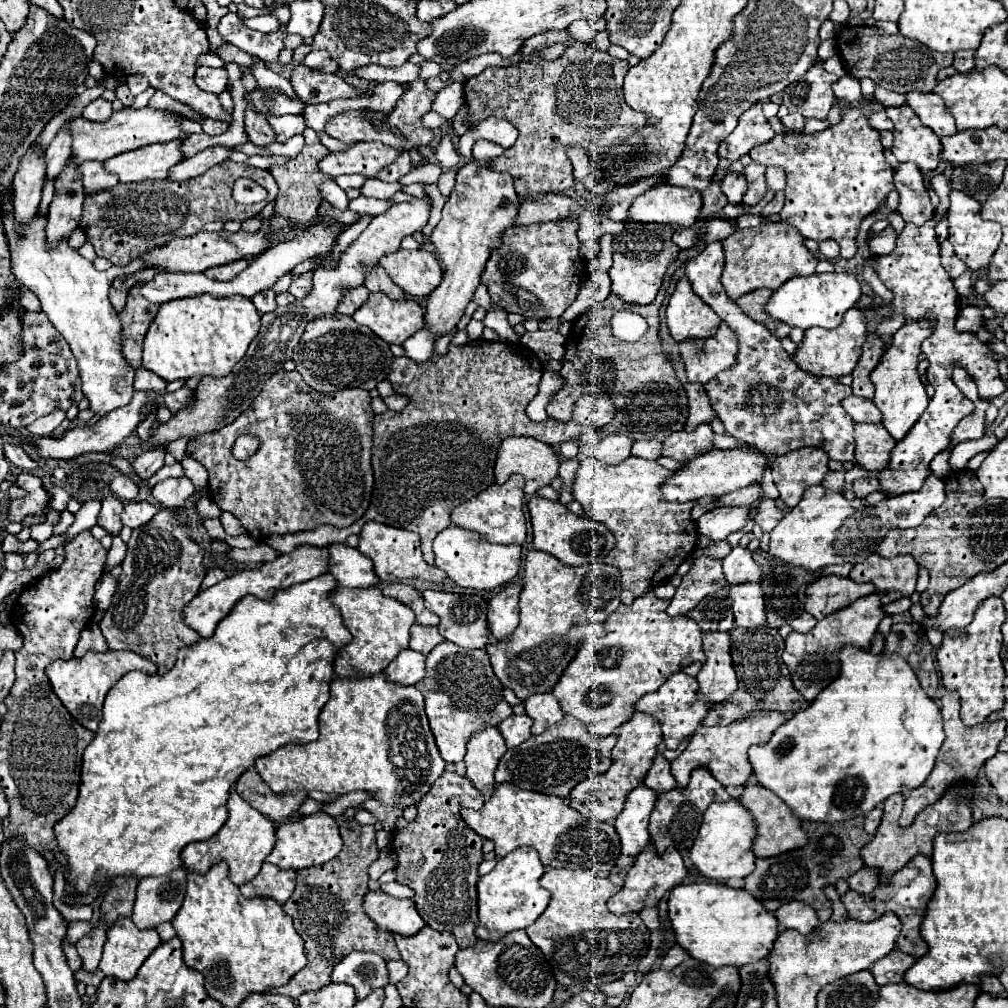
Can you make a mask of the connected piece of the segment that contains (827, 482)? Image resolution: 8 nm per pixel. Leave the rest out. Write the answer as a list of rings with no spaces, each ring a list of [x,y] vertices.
[[[828,471],[826,477],[824,477],[824,481],[822,481],[822,487],[840,491],[844,487],[844,473],[842,471]]]

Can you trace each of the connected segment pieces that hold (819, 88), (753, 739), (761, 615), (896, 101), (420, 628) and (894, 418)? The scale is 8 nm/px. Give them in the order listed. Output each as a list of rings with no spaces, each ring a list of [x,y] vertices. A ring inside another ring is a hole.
[[[816,63],[810,71],[806,71],[806,75],[802,75],[802,79],[790,83],[784,89],[782,103],[788,107],[790,113],[826,119],[834,103],[834,91],[832,91],[834,81],[836,77],[824,71],[822,63]]]
[[[756,711],[750,713],[730,725],[714,725],[714,727],[706,727],[700,725],[696,729],[696,733],[692,735],[690,743],[686,745],[686,749],[680,753],[680,757],[676,757],[672,761],[672,775],[676,777],[676,783],[680,787],[684,787],[690,779],[692,769],[696,767],[708,767],[712,771],[712,775],[716,775],[716,779],[728,787],[728,785],[746,785],[750,775],[752,775],[752,767],[748,763],[748,749],[750,745],[756,743],[766,743],[766,739],[770,739],[770,735],[786,721],[786,715],[780,711]]]
[[[734,583],[730,585],[728,597],[732,599],[736,625],[760,627],[766,623],[764,595],[758,583]]]
[[[876,87],[876,93],[874,97],[884,105],[884,107],[892,107],[892,105],[904,105],[906,103],[906,97],[896,93],[896,91],[888,91],[884,87]]]
[[[414,623],[410,627],[410,649],[414,649],[414,651],[422,651],[424,655],[428,655],[442,641],[444,641],[444,637],[438,633],[436,627],[426,627],[426,625],[418,625],[418,623]]]
[[[930,321],[908,323],[900,327],[892,335],[892,343],[886,347],[880,363],[870,373],[870,381],[876,387],[872,401],[882,411],[882,425],[896,441],[900,441],[910,431],[910,427],[918,421],[918,417],[924,413],[928,405],[928,395],[916,367],[918,367],[918,357],[920,357],[920,345],[930,335],[930,327],[932,327]]]

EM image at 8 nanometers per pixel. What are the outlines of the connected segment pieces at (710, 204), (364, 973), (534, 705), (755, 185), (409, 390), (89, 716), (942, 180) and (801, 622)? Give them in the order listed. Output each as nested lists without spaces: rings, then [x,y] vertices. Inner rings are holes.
[[[724,169],[716,171],[714,181],[710,183],[710,187],[708,187],[706,191],[702,191],[702,211],[700,211],[700,215],[702,215],[704,219],[708,219],[708,217],[712,217],[712,215],[718,215],[718,213],[726,207],[726,197],[722,195],[722,191],[720,191],[720,187],[718,187],[718,179],[722,179],[724,173],[726,173]]]
[[[354,951],[334,967],[330,979],[334,983],[352,985],[356,989],[356,999],[366,999],[374,989],[388,983],[388,969],[380,955]]]
[[[536,693],[526,699],[526,713],[534,719],[532,735],[542,733],[548,725],[554,725],[564,717],[558,701],[552,693]]]
[[[752,163],[752,165],[748,165],[748,167],[746,167],[748,191],[744,193],[742,201],[744,201],[744,203],[748,203],[748,205],[756,205],[756,203],[762,199],[762,195],[766,193],[766,187],[764,187],[764,179],[760,177],[760,173],[756,175],[754,167],[758,167],[758,165],[754,165],[754,163]]]
[[[472,341],[468,345],[450,345],[446,355],[434,355],[424,363],[412,361],[410,357],[396,357],[388,381],[396,393],[410,397],[410,403],[404,411],[386,411],[374,417],[374,447],[372,447],[372,467],[374,467],[374,491],[366,515],[350,527],[340,528],[334,525],[322,525],[310,533],[290,533],[284,537],[268,537],[270,547],[278,547],[280,553],[292,553],[300,545],[322,547],[332,541],[344,543],[348,535],[359,535],[368,521],[380,521],[392,527],[402,527],[416,531],[420,535],[422,553],[428,565],[434,565],[432,541],[434,537],[450,525],[450,511],[480,491],[488,489],[494,483],[494,459],[496,449],[502,437],[524,435],[534,437],[546,445],[558,445],[578,435],[600,429],[608,425],[614,417],[614,403],[608,397],[581,397],[576,402],[572,421],[562,423],[548,418],[544,423],[534,423],[526,417],[524,409],[538,393],[538,383],[542,379],[542,361],[520,343],[502,343],[502,341]]]
[[[90,651],[86,653],[82,659],[58,659],[58,661],[52,661],[48,667],[46,667],[46,677],[54,689],[54,693],[58,695],[58,699],[62,701],[62,705],[70,711],[70,715],[80,723],[84,725],[86,729],[90,731],[96,731],[98,729],[98,723],[102,719],[102,703],[104,703],[104,697],[108,693],[108,689],[122,677],[126,675],[128,671],[142,671],[142,673],[156,673],[156,667],[150,659],[142,657],[142,655],[136,655],[136,653],[130,653],[130,651],[104,651],[104,653],[96,653],[96,651]]]
[[[934,175],[932,179],[930,179],[930,183],[932,183],[932,189],[936,191],[936,195],[940,197],[940,205],[938,205],[938,209],[936,209],[936,221],[940,221],[942,219],[942,213],[948,209],[948,193],[950,193],[950,183],[948,183],[948,179],[944,177],[944,175]]]
[[[802,613],[802,615],[798,615],[790,625],[792,625],[792,629],[798,631],[798,633],[808,633],[808,631],[814,629],[816,619],[814,619],[810,613]]]

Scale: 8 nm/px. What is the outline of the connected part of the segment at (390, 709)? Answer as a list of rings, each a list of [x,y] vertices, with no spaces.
[[[386,673],[368,677],[336,677],[330,685],[330,699],[320,711],[320,737],[312,743],[288,743],[270,755],[256,759],[254,769],[268,783],[274,793],[282,791],[324,791],[324,793],[350,793],[366,789],[376,793],[376,799],[390,807],[418,805],[422,795],[428,793],[430,785],[444,773],[444,759],[438,753],[434,735],[428,727],[424,711],[424,695],[414,685],[398,685],[386,679]]]

